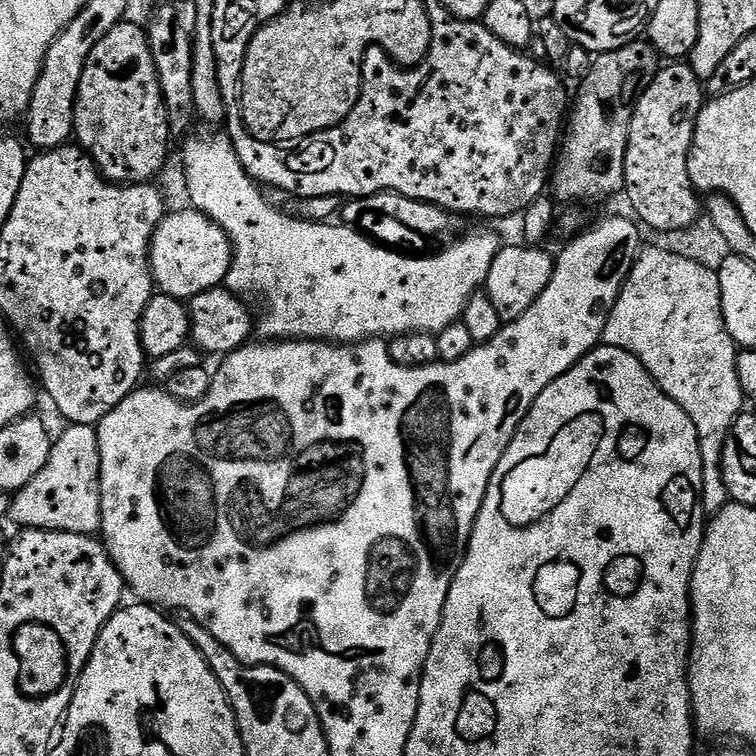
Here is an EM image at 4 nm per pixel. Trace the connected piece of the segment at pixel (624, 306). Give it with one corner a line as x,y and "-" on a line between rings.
645,247
637,256
626,282
620,287
618,298
608,315
602,340
607,347
621,348
634,354
634,358
646,366
662,391
674,398
674,402
678,402
686,414
690,414
690,422
694,422
694,430
698,430
698,446
702,450
700,505
709,517
718,515
730,502
724,481
724,447
734,422
746,408
746,397
738,382
738,346
726,330
718,272
688,258
667,253
666,250

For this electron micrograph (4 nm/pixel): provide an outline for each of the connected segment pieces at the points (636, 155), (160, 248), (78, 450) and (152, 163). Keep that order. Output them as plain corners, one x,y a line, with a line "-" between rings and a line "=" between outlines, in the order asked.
668,62
656,73
654,82
641,94
632,110
630,134
624,159
624,191
632,203
635,219
644,228
674,231
688,228
702,216
702,200
690,182
688,155
692,149
698,114
706,103
706,88
687,62
=
184,206
181,212
169,211
152,236
150,267
155,287
163,295
185,302
227,281
232,265
232,244
209,216
=
71,424
55,437
45,466
9,501
7,519
27,530
50,529
83,536
100,529
100,451
95,425
=
121,22
89,54
82,70
82,80
76,94
76,109
72,119
74,140
83,148
96,167
109,181
118,184
142,184
151,181
160,172
168,156
168,112
164,108
162,90
154,66
152,51
145,29
136,24

